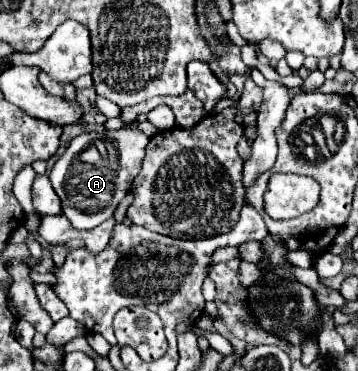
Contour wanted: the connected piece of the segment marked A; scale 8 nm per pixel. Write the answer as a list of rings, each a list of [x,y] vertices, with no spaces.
[[[122,128],[86,132],[68,144],[66,152],[56,160],[48,178],[62,200],[64,216],[76,230],[92,230],[114,214],[120,200],[128,194],[130,184],[140,172],[144,148],[148,142],[150,138],[140,130]]]

